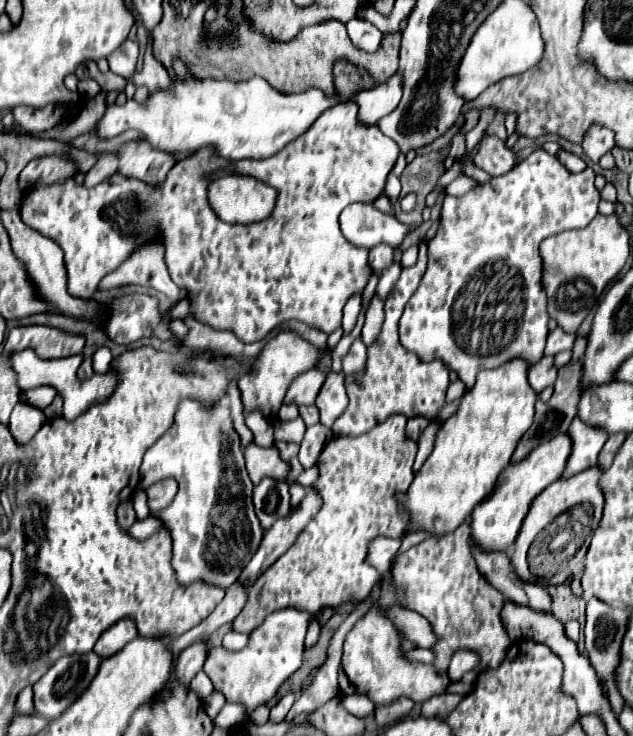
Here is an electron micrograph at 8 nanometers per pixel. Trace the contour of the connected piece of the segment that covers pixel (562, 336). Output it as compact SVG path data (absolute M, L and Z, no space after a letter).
M560 326L556 330L552 330L548 334L548 344L546 344L546 356L554 356L562 350L572 350L572 344L574 344L574 334L568 334L564 330L560 330Z

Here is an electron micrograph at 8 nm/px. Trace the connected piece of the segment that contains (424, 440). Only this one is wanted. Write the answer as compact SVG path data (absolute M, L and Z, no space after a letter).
M430 420L430 424L426 426L426 430L420 434L420 438L418 438L418 454L416 454L416 462L414 462L414 472L420 470L420 466L424 464L424 460L432 452L434 436L436 436L436 430L440 430L440 426L442 426L440 420Z

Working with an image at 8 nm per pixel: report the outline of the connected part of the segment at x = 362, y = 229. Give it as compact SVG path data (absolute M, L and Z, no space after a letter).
M354 202L352 206L346 206L340 214L340 226L348 242L368 250L378 244L398 248L408 238L406 224L366 202Z

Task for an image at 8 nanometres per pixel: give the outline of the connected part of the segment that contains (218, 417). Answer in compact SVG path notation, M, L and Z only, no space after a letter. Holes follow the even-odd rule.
M196 400L180 402L174 426L144 456L139 488L145 490L154 482L169 477L178 480L180 494L174 498L172 506L156 514L172 530L172 568L178 582L182 586L194 582L206 582L220 588L232 586L238 582L244 566L252 560L252 554L256 554L264 530L254 514L252 482L228 408L214 406L208 412ZM218 510L222 510L222 514L218 514ZM226 512L232 514L232 528L226 528L230 526L228 522L222 524ZM238 514L240 538L234 536Z

